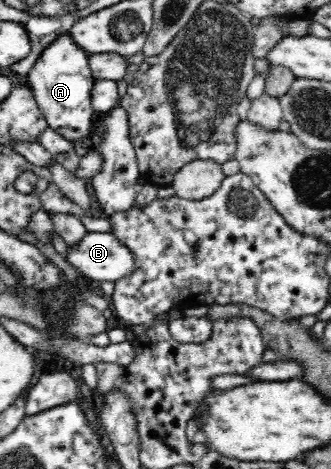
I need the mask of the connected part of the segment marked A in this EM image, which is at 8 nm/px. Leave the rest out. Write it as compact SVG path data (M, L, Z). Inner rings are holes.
M68 33L58 36L50 47L46 47L38 57L38 61L25 75L24 81L32 90L34 99L43 113L48 127L76 145L92 135L96 123L94 108L91 104L93 77L89 68L88 53L82 51Z

